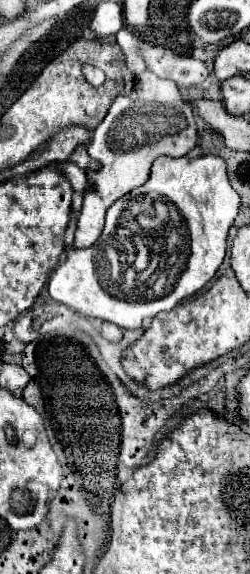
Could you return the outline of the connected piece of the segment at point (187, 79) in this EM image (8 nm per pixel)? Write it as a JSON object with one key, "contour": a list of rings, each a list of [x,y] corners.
{"contour":[[[144,46],[142,56],[146,66],[160,78],[174,80],[180,88],[198,86],[206,80],[210,70],[204,66],[204,62],[194,60],[190,56],[178,56],[176,52],[160,46]]]}

